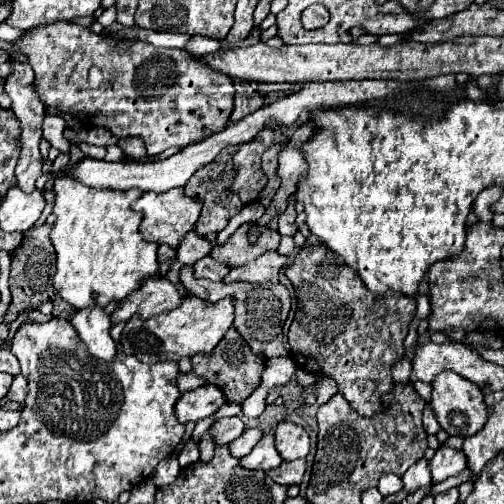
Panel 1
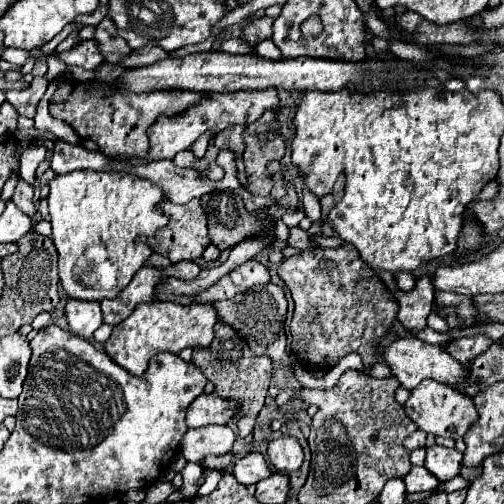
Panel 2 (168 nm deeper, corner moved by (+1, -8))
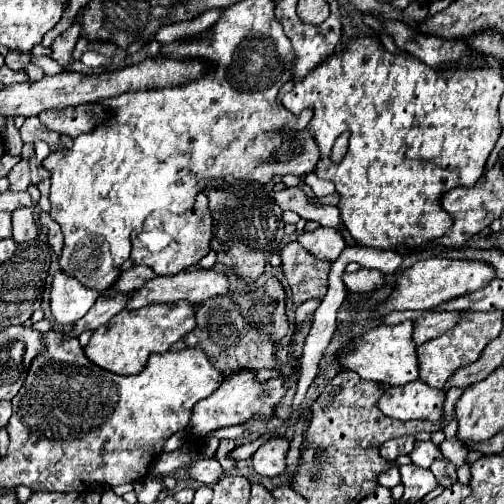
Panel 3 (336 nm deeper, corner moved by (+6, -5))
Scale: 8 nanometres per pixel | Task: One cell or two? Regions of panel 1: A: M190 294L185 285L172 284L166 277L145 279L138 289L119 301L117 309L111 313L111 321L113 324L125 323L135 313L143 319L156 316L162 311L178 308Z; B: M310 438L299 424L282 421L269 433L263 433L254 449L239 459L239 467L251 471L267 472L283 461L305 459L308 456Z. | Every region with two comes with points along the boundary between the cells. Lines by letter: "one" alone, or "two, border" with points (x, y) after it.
A: one
B: two, border (272, 432), (275, 450), (283, 460)

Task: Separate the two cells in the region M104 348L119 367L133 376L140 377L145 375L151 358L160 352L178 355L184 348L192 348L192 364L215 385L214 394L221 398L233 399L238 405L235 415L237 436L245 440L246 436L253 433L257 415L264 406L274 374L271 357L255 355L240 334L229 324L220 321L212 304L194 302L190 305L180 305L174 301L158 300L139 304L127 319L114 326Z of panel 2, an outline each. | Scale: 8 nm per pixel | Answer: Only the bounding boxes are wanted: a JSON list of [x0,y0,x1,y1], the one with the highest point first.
[[105,301,220,376],[192,321,274,440]]

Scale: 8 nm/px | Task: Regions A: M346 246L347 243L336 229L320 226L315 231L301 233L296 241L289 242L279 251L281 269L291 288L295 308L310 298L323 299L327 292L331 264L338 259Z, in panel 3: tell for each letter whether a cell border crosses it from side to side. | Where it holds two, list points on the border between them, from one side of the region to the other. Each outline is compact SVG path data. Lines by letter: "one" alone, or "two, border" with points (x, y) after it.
A: two, border (297, 240), (314, 256), (324, 259), (330, 264)

